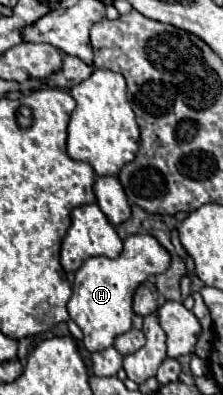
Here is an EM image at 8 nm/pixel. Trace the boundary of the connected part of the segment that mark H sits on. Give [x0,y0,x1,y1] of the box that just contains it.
[67,235,169,353]

